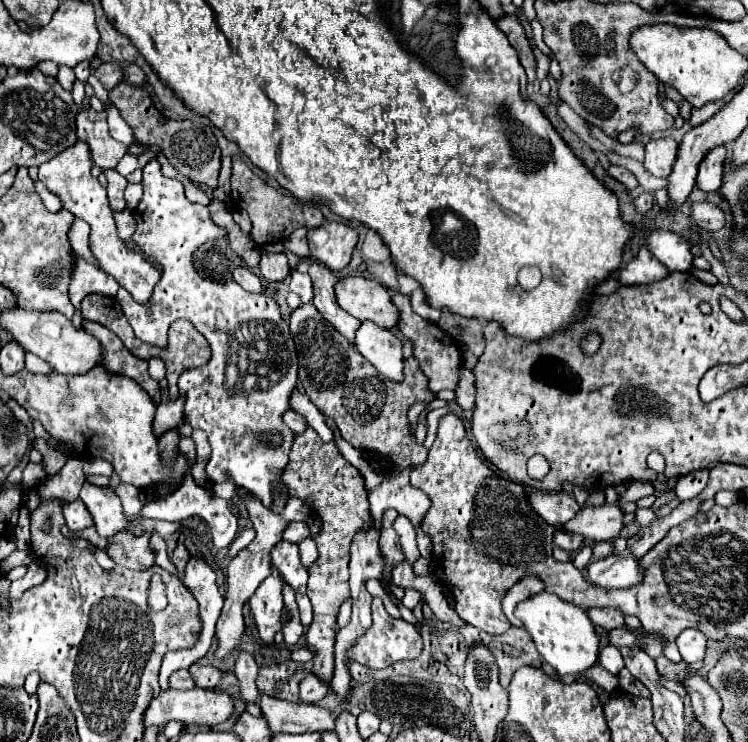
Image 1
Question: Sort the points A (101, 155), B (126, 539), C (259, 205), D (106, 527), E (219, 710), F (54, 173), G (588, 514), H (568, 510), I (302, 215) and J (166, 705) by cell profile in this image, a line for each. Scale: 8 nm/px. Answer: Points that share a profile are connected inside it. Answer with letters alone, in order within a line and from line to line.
A
B
C I
D
E J
F
G
H

